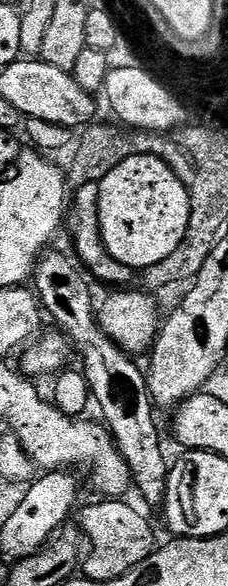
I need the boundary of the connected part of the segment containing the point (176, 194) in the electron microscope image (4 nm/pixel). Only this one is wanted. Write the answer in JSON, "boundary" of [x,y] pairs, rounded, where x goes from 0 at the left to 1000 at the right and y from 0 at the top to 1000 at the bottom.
{"boundary":[[[605,258],[434,312],[434,379],[478,435],[579,462],[732,444],[816,408],[833,370],[825,311],[662,261]]]}

